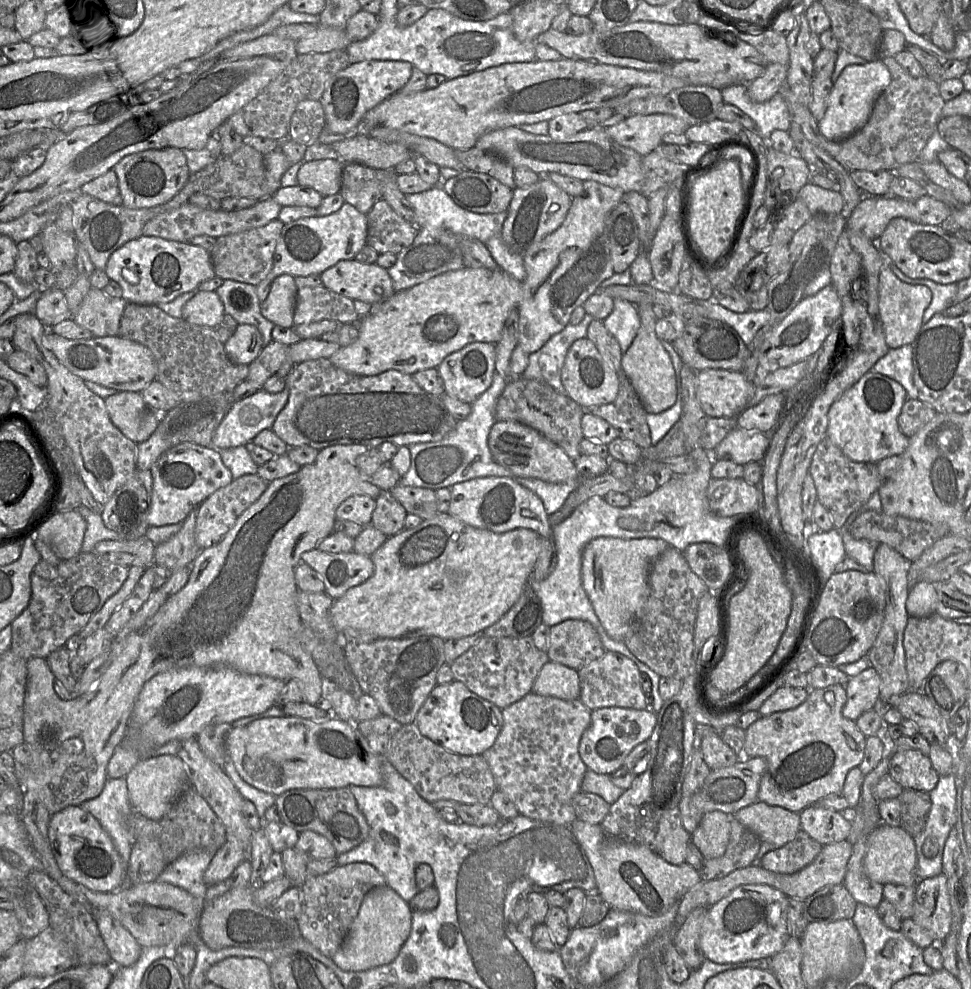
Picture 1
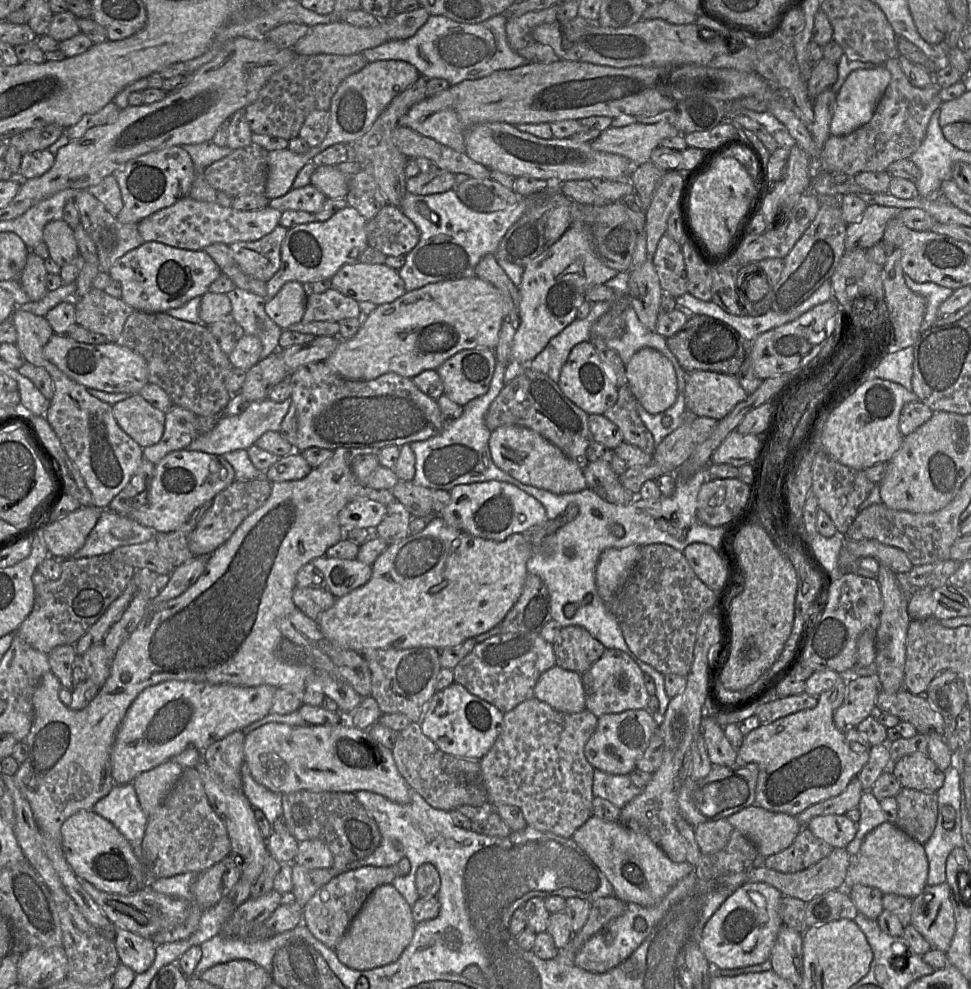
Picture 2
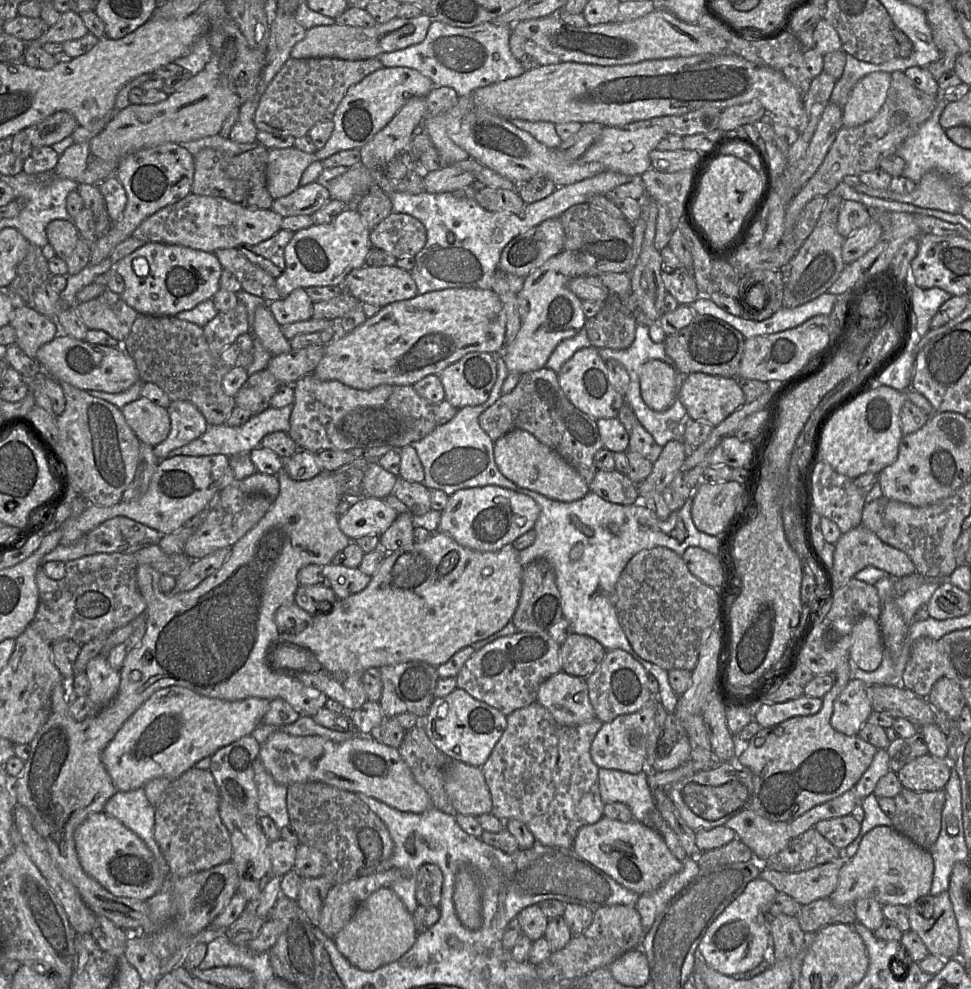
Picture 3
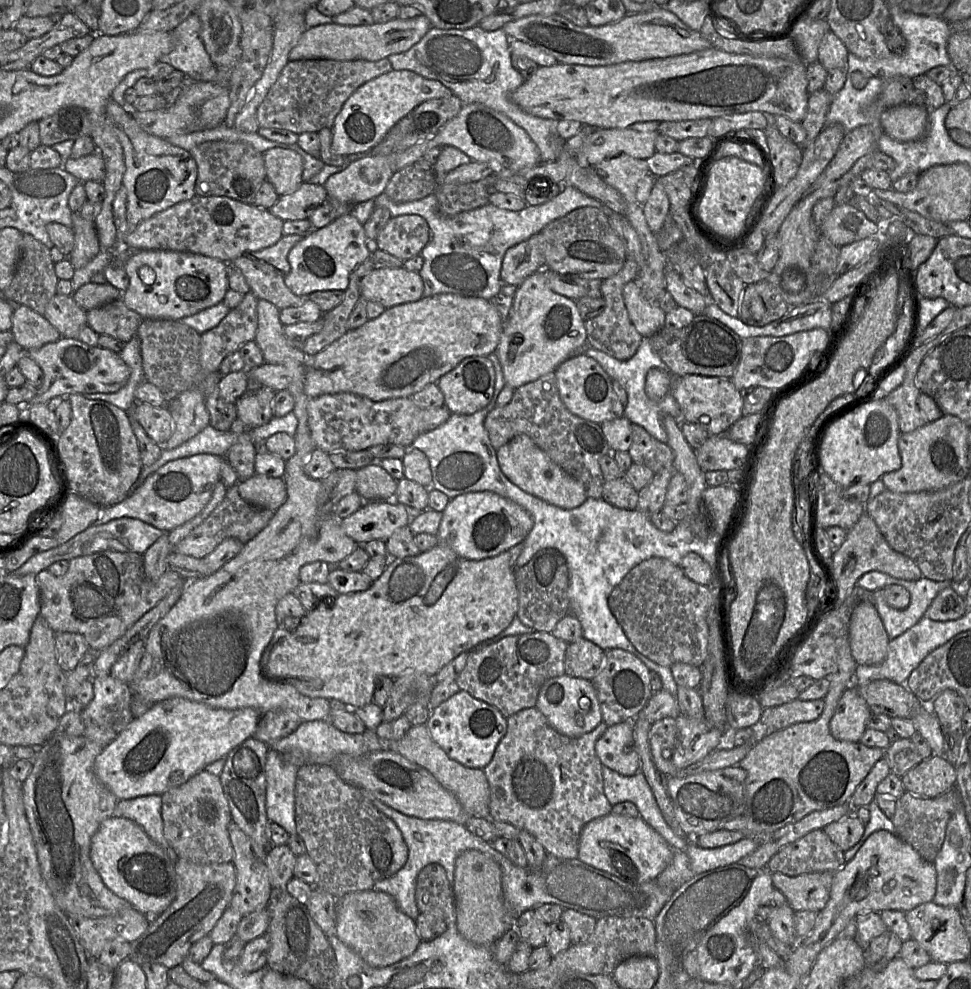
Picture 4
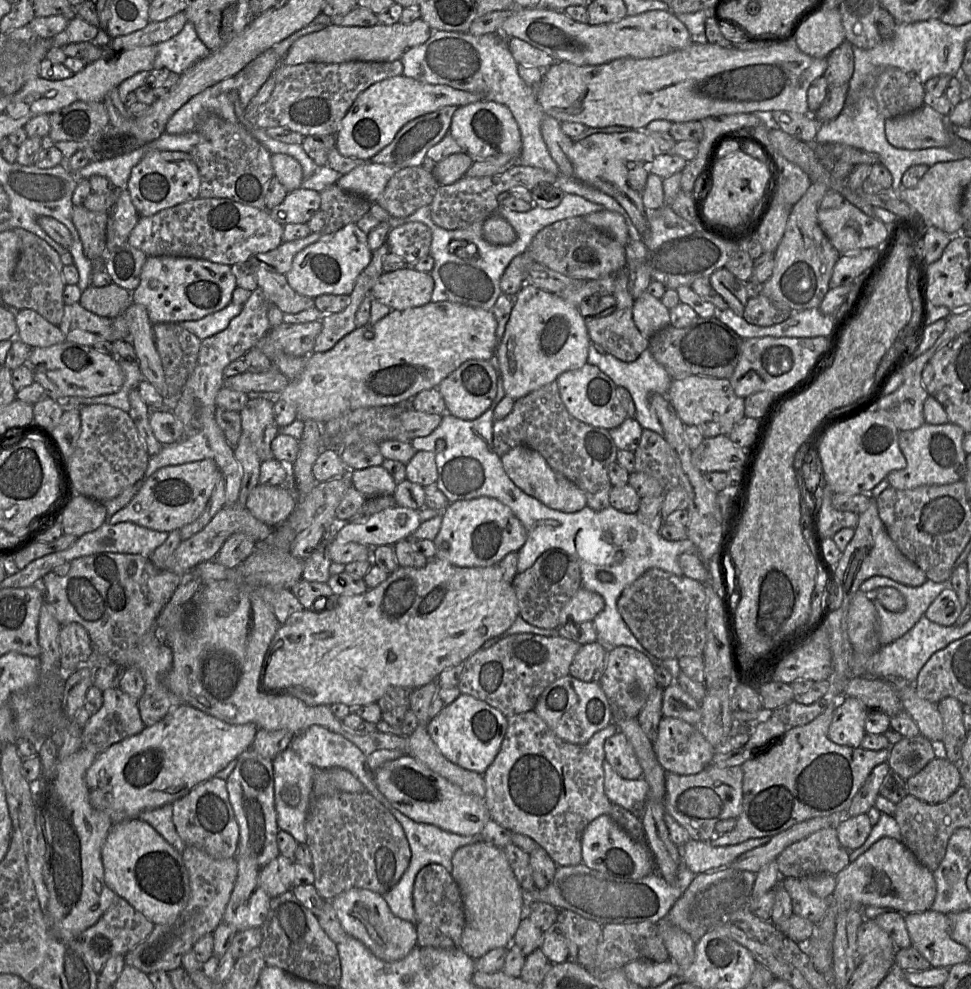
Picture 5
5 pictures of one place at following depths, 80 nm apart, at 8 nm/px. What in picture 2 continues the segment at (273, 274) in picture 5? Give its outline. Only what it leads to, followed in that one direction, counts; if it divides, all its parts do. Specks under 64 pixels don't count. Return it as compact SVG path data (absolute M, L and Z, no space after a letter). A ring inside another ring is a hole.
M214 243L203 249L226 274L241 289L265 297L267 294L266 282L245 274L237 265L229 246L223 243Z

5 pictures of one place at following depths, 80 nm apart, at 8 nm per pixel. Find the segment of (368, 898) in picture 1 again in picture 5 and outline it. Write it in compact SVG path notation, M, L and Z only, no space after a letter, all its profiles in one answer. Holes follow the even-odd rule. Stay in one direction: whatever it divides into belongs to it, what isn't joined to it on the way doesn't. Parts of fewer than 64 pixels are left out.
M354 888L331 902L347 935L361 941L377 958L386 962L398 961L418 946L416 925L395 916L381 894Z

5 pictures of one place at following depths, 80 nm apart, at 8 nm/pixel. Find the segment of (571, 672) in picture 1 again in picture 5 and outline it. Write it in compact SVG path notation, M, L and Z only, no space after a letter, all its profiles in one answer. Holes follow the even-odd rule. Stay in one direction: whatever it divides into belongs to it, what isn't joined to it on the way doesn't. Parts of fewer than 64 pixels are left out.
M570 675L551 683L533 710L559 738L572 744L585 744L596 732L613 723L609 701L599 682L584 682Z

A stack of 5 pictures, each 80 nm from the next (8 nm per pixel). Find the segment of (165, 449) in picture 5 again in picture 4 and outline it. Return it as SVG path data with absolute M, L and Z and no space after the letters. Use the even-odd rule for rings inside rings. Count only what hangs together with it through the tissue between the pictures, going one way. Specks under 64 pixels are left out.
M209 425L196 436L174 449L163 450L162 448L159 459L152 465L142 468L138 480L134 483L134 488L138 488L148 476L169 461L197 454L213 454L225 457L237 440L237 434L231 431L219 431Z

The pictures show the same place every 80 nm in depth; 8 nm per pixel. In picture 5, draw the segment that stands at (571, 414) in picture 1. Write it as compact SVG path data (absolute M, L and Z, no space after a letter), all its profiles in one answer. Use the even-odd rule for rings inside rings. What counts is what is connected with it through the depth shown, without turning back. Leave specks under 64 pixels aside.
M557 381L546 384L515 400L511 412L505 418L494 421L492 427L493 449L499 457L516 446L526 446L539 452L555 472L578 486L583 491L586 497L586 505L589 508L601 511L611 506L609 493L612 484L608 477L608 467L616 462L619 449L608 430L581 422L569 414L560 397Z

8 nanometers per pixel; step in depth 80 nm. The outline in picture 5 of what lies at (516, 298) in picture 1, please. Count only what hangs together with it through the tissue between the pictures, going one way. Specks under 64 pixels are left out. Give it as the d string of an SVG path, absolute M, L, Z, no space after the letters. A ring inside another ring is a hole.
M429 302L423 306L409 308L405 310L391 310L384 318L374 325L365 325L358 327L351 333L344 336L332 349L326 352L312 353L308 356L307 364L300 375L291 380L288 385L282 389L276 396L291 403L296 409L296 416L303 422L306 420L314 420L320 424L324 424L331 419L337 418L344 413L362 407L389 406L398 404L408 404L411 399L423 390L437 388L440 382L456 370L462 363L467 360L490 360L495 355L498 345L496 337L497 321L490 310L472 308L469 306L449 302Z

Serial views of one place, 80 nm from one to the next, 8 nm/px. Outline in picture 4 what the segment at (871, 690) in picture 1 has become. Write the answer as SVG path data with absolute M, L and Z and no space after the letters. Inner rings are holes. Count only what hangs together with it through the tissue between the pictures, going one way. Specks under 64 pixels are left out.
M852 683L843 692L830 720L831 735L840 741L860 742L871 711Z

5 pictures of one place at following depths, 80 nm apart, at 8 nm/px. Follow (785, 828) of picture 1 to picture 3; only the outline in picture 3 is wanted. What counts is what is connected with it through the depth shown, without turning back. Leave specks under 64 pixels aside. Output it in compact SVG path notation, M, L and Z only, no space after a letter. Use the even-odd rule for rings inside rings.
M751 809L743 810L724 825L735 831L758 862L780 852L792 840L788 833L789 822L770 821Z

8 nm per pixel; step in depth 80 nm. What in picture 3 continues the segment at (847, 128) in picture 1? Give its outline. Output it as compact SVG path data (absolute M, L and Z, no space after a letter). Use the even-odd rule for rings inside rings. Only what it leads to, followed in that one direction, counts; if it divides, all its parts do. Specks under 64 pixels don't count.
M873 72L853 87L842 108L843 127L855 127L872 120L884 104L891 83L891 74Z

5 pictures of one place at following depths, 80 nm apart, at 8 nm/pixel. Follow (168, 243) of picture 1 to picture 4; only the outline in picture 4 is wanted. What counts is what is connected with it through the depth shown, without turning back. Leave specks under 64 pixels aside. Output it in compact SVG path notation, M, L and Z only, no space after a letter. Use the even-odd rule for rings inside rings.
M142 250L135 251L125 265L129 286L122 301L143 319L179 320L222 301L228 288L227 263L201 254Z

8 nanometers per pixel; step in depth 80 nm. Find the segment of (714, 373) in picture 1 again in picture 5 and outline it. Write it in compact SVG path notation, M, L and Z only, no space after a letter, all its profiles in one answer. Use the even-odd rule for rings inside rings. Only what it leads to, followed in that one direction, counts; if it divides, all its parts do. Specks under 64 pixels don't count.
M698 375L673 379L667 397L682 422L685 425L698 427L705 438L729 435L732 429L746 417L745 398L736 395L730 379Z

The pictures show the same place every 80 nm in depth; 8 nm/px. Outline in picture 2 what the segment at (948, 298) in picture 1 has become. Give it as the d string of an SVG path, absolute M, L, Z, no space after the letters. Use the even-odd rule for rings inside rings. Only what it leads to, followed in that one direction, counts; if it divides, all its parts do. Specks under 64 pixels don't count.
M904 273L906 285L914 293L921 295L926 300L926 309L920 325L919 335L937 320L937 312L940 305L953 294L952 289L942 287L933 282L917 283Z

